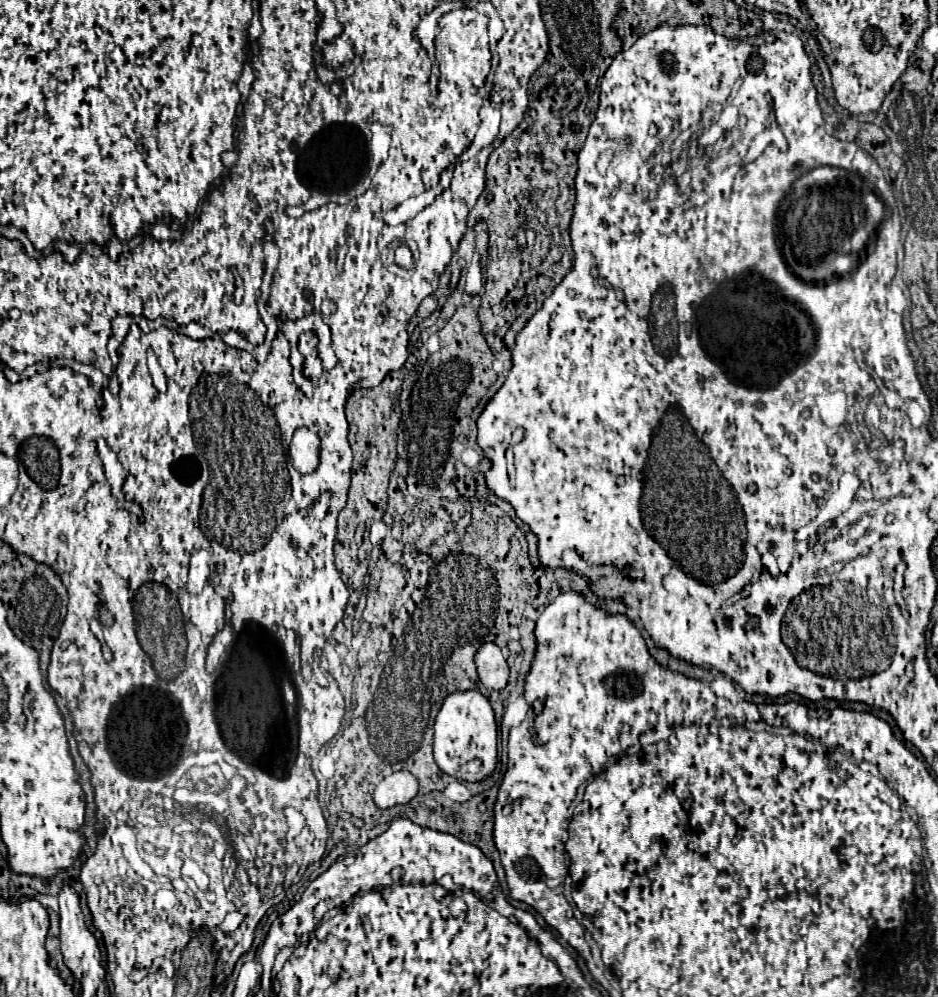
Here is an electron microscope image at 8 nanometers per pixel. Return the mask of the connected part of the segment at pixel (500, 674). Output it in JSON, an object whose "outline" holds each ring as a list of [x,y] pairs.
{"outline":[[[485,642],[475,652],[475,666],[483,686],[491,690],[503,690],[509,678],[509,666],[501,650],[493,642]]]}

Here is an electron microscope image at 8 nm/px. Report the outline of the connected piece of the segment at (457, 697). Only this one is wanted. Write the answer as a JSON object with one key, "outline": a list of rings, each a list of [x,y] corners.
{"outline":[[[477,690],[449,694],[435,718],[433,756],[441,772],[467,782],[481,782],[493,774],[497,764],[497,722],[489,700]]]}

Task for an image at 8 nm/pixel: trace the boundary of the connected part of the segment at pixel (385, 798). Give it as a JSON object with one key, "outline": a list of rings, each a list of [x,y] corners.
{"outline":[[[399,770],[399,772],[385,776],[377,784],[373,792],[373,800],[381,810],[385,810],[397,804],[407,804],[409,800],[415,798],[417,792],[419,792],[417,778],[407,770]]]}

